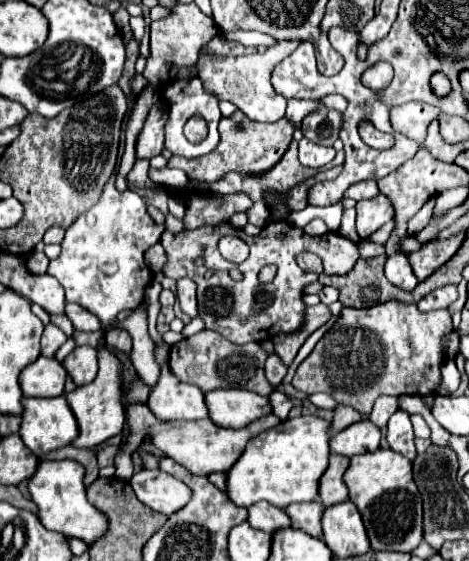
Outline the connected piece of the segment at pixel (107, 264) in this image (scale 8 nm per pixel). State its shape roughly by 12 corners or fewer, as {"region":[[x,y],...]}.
{"region":[[111,175],[49,263],[103,329],[143,301],[165,225]]}

